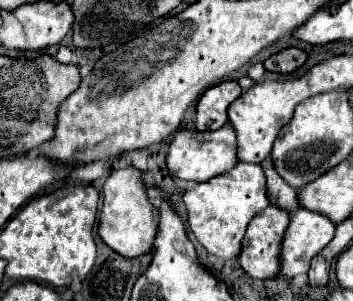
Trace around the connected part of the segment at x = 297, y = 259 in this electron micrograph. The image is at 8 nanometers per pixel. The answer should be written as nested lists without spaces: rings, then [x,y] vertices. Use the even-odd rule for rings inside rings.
[[[303,207],[291,211],[291,223],[281,247],[281,273],[289,277],[307,273],[311,259],[333,239],[335,227],[323,213]]]

